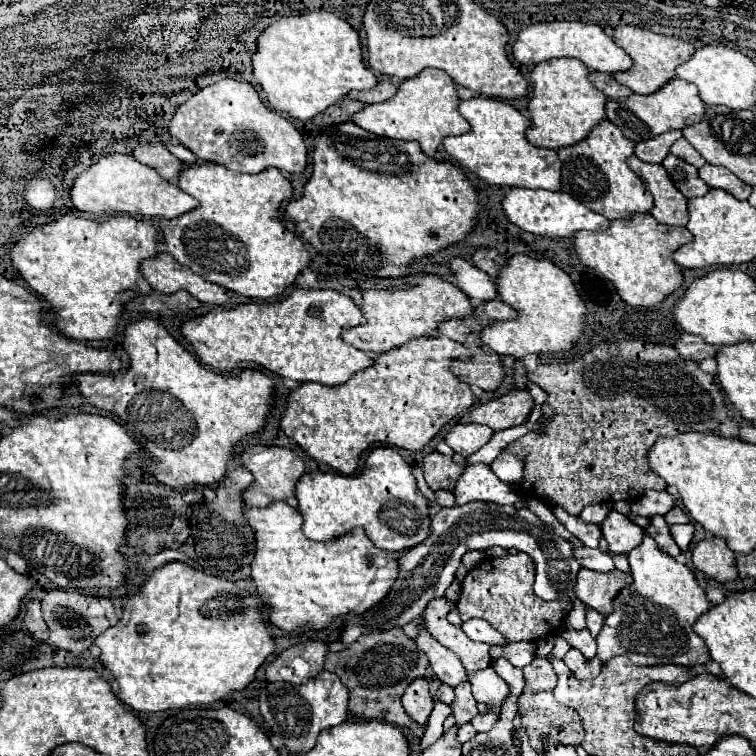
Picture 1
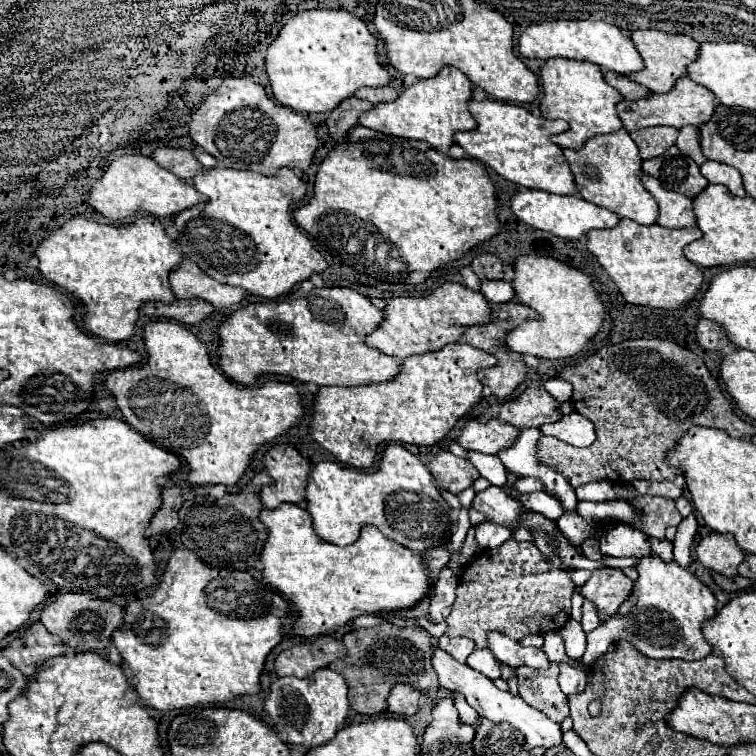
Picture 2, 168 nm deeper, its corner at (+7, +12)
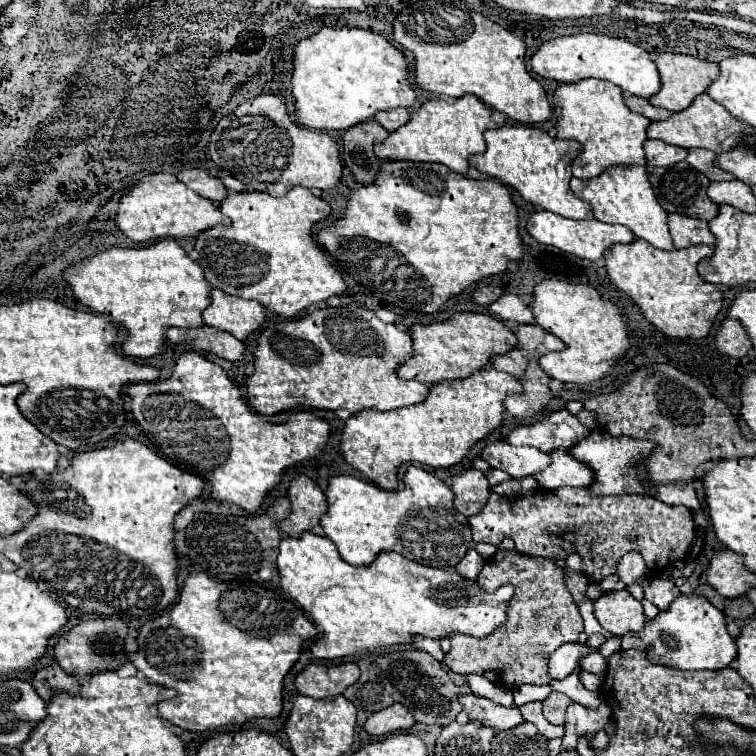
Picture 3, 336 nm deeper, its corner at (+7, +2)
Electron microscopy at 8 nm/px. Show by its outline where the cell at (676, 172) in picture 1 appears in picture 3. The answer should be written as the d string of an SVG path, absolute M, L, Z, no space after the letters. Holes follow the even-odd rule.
M678 162L674 166L666 166L666 168L646 166L646 170L648 170L648 178L652 182L654 194L666 212L692 216L692 218L700 218L706 222L718 214L718 206L706 194L710 180L704 174L700 174L698 170L694 170L692 166L688 166L688 162Z

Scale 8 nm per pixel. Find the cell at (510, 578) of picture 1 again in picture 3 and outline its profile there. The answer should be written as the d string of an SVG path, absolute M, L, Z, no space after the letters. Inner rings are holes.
M498 550L482 568L478 584L484 590L496 590L504 584L514 584L516 594L508 604L508 622L488 638L452 634L452 650L446 654L446 664L458 674L480 674L500 686L548 684L548 658L562 644L576 642L582 632L582 616L564 586L562 568L550 558L526 558L516 550Z

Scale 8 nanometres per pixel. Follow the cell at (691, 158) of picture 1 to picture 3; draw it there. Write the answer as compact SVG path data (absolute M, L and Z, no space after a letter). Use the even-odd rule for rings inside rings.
M694 148L688 150L688 164L696 170L700 170L702 174L706 174L710 180L736 180L736 176L728 174L726 170L716 166L716 154L710 150L702 150L702 148Z

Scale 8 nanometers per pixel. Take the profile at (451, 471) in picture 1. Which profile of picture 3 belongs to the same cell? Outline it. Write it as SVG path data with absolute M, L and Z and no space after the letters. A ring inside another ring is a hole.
M466 470L452 478L452 490L456 492L456 508L464 516L480 514L480 508L490 498L490 484L480 470Z

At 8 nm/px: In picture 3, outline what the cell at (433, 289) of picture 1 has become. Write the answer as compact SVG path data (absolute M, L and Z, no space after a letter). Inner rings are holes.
M472 312L456 314L446 322L412 326L410 334L414 340L414 356L398 368L398 374L404 380L418 380L428 386L438 382L468 378L474 372L486 368L492 356L506 354L514 350L518 344L516 334L512 334L512 330L502 320L486 314L472 314Z

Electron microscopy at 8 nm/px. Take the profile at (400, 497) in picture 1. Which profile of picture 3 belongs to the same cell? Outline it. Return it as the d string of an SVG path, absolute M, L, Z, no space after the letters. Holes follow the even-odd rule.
M408 466L400 490L392 490L392 492L382 490L354 476L334 476L330 478L326 498L328 498L328 514L322 518L320 524L326 536L336 544L342 558L352 566L368 566L376 560L380 552L388 550L388 552L398 552L404 558L410 558L424 566L454 568L474 544L468 518L460 514L454 506L454 498L456 498L454 492L440 478L416 466Z

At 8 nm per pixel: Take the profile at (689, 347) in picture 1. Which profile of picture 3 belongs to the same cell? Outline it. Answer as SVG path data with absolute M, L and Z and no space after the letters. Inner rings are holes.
M726 318L716 334L716 346L722 354L732 358L742 358L752 350L748 332L734 318Z

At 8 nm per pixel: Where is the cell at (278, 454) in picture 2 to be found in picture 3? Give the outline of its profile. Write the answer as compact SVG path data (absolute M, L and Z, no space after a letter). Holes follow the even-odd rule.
M296 476L288 488L292 514L280 522L280 530L286 536L300 538L300 534L314 530L320 518L326 514L326 494L306 476Z

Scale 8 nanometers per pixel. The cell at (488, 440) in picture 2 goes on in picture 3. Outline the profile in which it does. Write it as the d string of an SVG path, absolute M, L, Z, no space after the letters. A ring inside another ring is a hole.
M494 442L482 450L482 460L492 468L508 472L512 478L534 476L552 462L550 454L544 454L532 446L512 446L508 442Z

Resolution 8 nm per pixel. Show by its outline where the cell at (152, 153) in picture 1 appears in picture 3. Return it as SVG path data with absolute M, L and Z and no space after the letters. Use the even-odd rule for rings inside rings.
M190 168L178 174L178 180L184 182L188 188L196 190L200 196L212 200L214 204L220 204L230 192L226 190L226 186L222 184L220 178L208 174L206 170L198 170L198 168Z

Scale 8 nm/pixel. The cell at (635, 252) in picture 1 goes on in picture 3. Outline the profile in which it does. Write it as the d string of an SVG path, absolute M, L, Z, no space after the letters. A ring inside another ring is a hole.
M644 240L632 244L616 244L606 254L606 270L610 280L626 292L664 336L670 338L706 338L716 314L722 308L722 290L700 278L696 266L702 258L710 258L714 248L706 244L682 248L682 250L658 250Z

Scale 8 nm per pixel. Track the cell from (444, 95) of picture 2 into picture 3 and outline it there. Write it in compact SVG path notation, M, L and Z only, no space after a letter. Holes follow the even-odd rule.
M462 96L454 102L446 98L436 98L420 106L416 114L410 116L410 122L400 130L392 132L386 142L376 144L374 152L378 160L410 160L410 162L436 162L448 166L452 172L468 174L468 158L472 154L482 154L486 150L484 132L490 128L498 128L492 122L492 110L482 104L476 96Z

